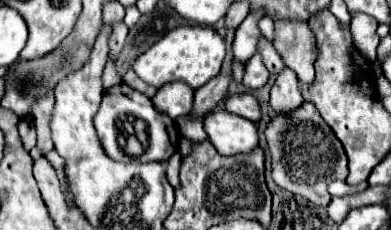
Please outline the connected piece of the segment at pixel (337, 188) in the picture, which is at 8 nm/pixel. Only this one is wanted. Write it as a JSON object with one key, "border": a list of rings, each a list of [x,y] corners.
{"border":[[[335,180],[335,182],[329,184],[329,192],[331,192],[333,196],[345,196],[345,194],[351,194],[351,192],[361,192],[361,190],[365,190],[368,186],[369,184],[367,181],[356,186],[349,186],[347,182],[339,182],[339,180]]]}

